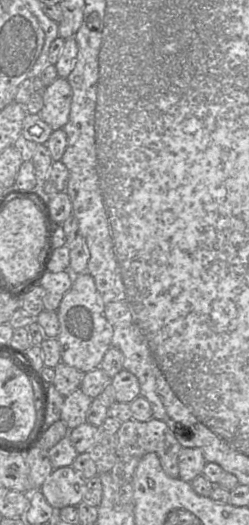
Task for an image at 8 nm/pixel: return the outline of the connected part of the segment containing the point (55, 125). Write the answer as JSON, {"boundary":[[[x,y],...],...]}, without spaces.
{"boundary":[[[58,77],[43,90],[43,107],[39,112],[41,119],[52,130],[63,129],[69,119],[72,89],[67,79]]]}

